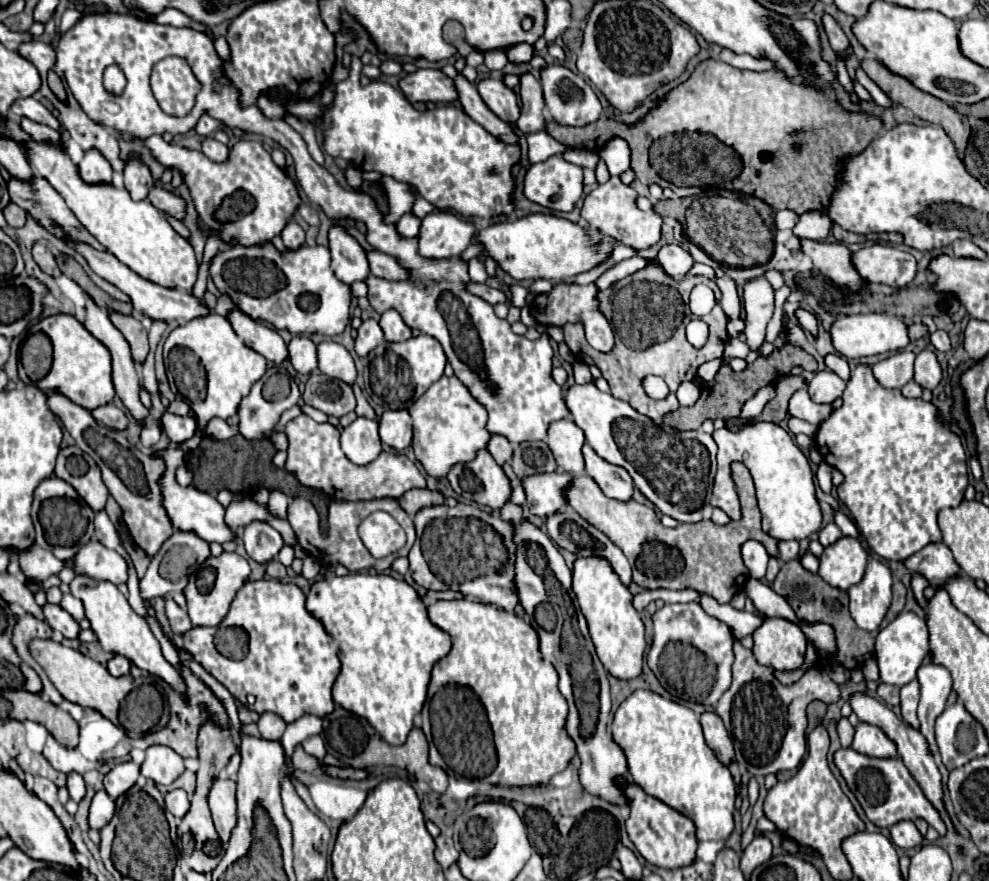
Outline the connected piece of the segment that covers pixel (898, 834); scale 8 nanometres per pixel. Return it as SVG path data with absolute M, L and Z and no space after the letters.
M898 822L890 828L892 834L892 842L902 848L902 850L910 850L916 848L924 842L924 838L920 836L920 832L916 830L916 826L912 822Z

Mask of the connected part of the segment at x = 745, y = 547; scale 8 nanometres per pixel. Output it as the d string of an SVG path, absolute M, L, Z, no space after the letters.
M746 540L740 546L740 552L742 552L742 560L744 560L746 568L750 570L750 576L758 578L758 580L764 578L766 564L768 564L766 548L760 542L756 542L756 540Z

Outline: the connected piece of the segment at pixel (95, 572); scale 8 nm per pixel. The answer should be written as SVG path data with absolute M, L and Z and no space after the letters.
M92 538L80 552L74 556L76 574L86 574L94 580L108 580L112 584L126 584L128 580L128 562L116 550L102 546Z

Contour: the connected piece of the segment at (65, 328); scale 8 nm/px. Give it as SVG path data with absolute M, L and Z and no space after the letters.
M56 314L56 316L44 318L36 326L32 326L32 332L44 332L50 338L52 348L54 348L52 368L50 368L48 376L38 382L38 388L42 392L46 392L46 394L58 392L86 410L100 408L100 406L106 406L112 402L116 390L112 384L110 352L74 316Z

